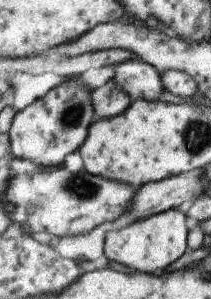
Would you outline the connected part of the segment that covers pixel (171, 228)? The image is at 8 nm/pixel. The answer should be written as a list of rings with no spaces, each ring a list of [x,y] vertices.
[[[178,208],[164,210],[152,217],[110,231],[106,236],[105,256],[113,262],[135,268],[137,272],[155,272],[155,268],[171,264],[185,252],[189,225],[186,216]]]

